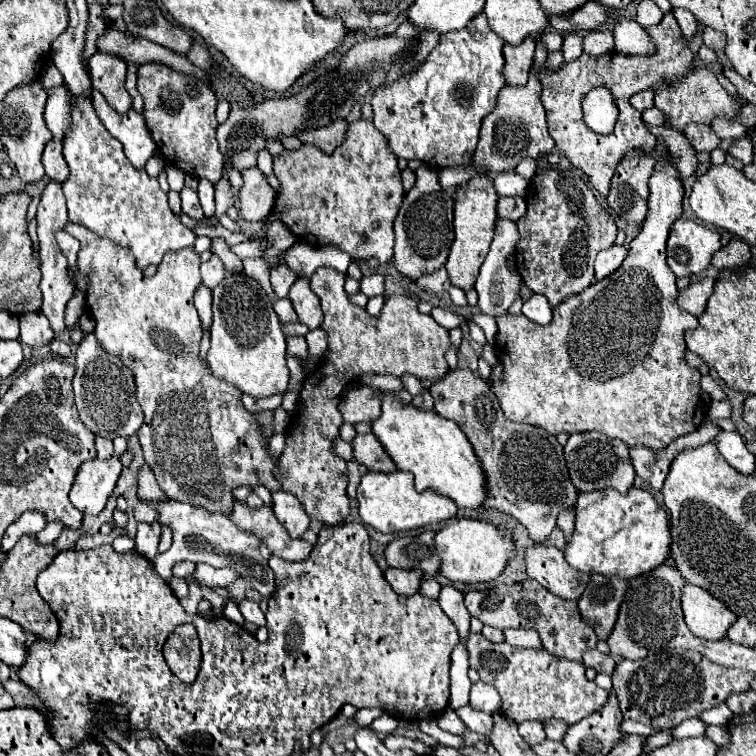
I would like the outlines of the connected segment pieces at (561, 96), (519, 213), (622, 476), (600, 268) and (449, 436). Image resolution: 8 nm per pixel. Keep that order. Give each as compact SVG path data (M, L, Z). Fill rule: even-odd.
M668 12L664 14L662 22L656 26L646 28L646 34L654 42L654 54L646 56L628 56L620 52L606 52L602 56L590 56L582 54L574 64L564 64L558 70L546 68L546 56L548 50L542 44L540 38L536 38L536 54L534 54L534 68L538 68L538 78L542 82L542 104L548 114L548 132L556 142L556 148L576 166L580 168L592 182L592 186L606 196L610 188L610 180L614 176L614 170L622 156L628 150L644 150L650 152L656 144L656 136L648 132L644 120L640 120L640 112L630 106L630 96L642 90L656 90L658 84L676 84L678 80L684 80L684 76L694 68L694 52L690 50L688 42L684 40L684 34L680 32L680 26L676 18ZM606 86L616 100L616 106L620 110L618 124L614 126L612 134L596 134L592 132L584 122L582 112L582 100L584 96L596 88Z
M504 196L504 198L498 200L496 212L498 212L500 218L506 218L506 220L516 222L518 218L524 216L524 212L526 212L526 202L524 202L524 198L510 198L510 196Z
M576 432L568 438L568 444L564 448L570 480L576 486L578 492L590 492L590 490L604 490L604 488L616 488L618 492L628 492L634 484L636 472L632 468L632 458L628 454L628 446L620 440L612 440L600 432Z
M610 246L606 250L602 250L598 256L596 256L596 278L602 280L606 276L610 276L616 268L620 268L620 264L624 262L628 250L624 246Z
M380 392L380 398L382 414L380 418L372 420L372 434L378 436L380 444L384 446L398 470L414 474L416 492L432 488L452 498L460 508L482 508L486 496L484 472L472 450L472 444L458 428L458 424L442 418L436 412L404 404L390 392Z

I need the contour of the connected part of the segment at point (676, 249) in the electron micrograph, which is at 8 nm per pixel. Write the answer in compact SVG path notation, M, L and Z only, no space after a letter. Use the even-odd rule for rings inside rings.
M678 218L668 236L668 266L678 278L700 274L710 264L710 258L718 248L720 234L716 230Z

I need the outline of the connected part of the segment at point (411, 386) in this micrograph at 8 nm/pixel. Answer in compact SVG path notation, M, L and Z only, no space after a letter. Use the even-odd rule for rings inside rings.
M404 374L400 380L402 380L402 384L406 386L406 390L408 390L412 396L414 396L414 394L420 394L422 388L424 388L422 382L420 382L416 376L412 376L412 374Z

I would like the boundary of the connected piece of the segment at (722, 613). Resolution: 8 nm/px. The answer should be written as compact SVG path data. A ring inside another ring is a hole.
M686 584L682 594L682 610L688 628L704 640L719 640L736 622L736 614L706 590Z

